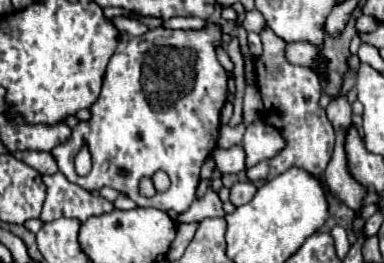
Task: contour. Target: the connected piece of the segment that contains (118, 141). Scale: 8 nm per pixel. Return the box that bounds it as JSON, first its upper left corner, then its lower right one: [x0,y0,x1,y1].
[50,25,228,213]

